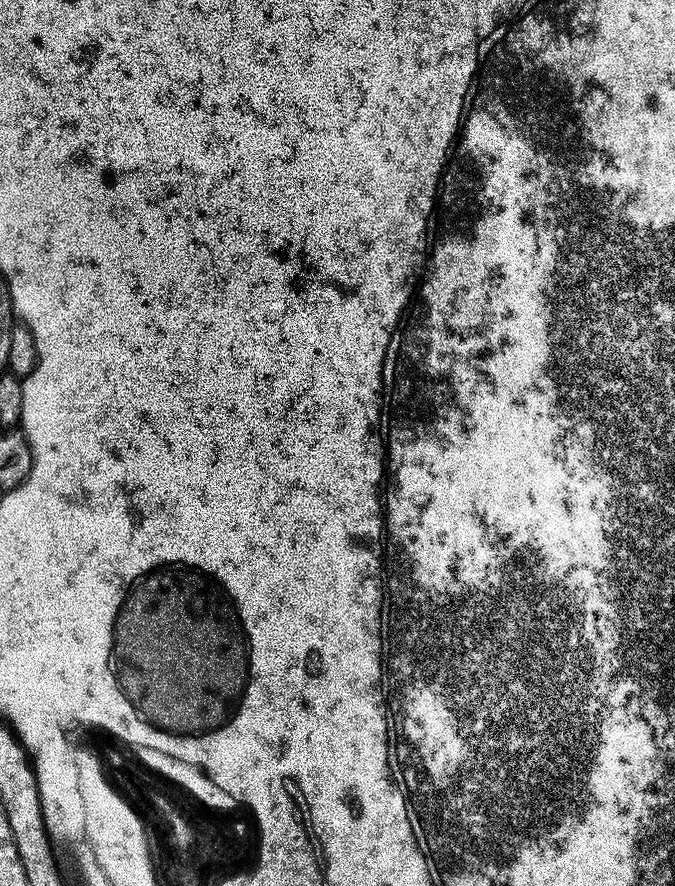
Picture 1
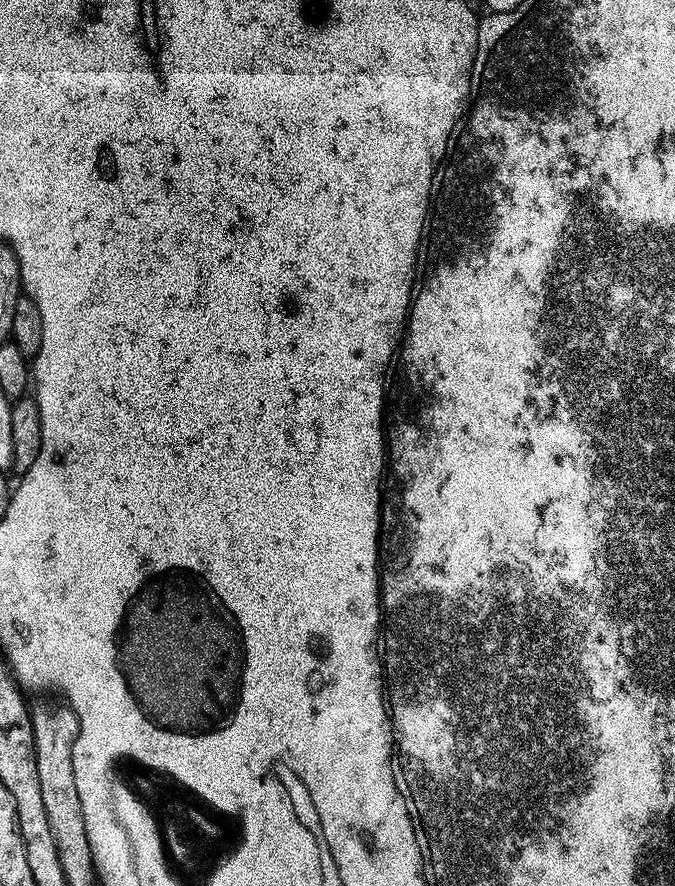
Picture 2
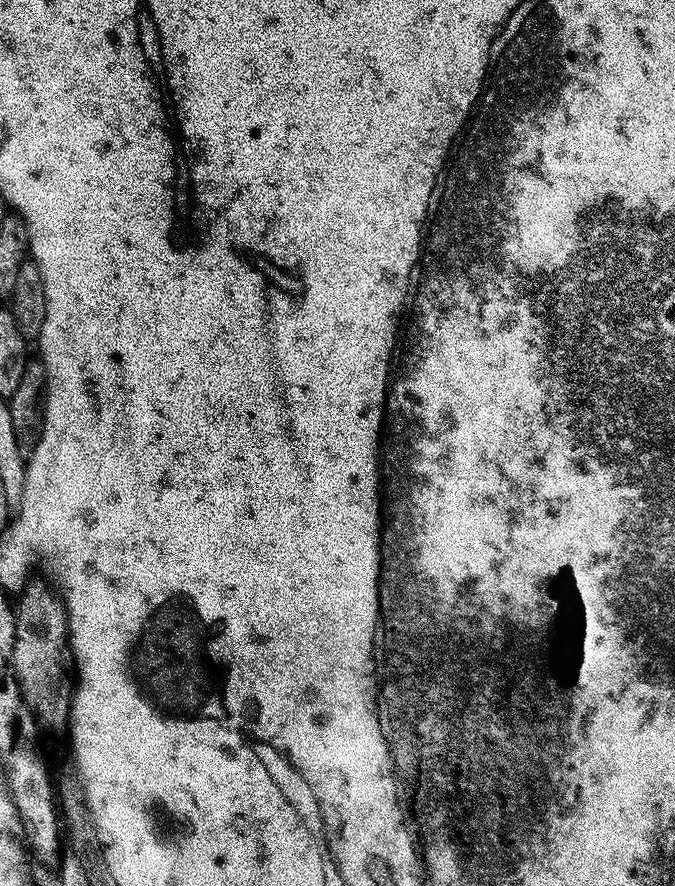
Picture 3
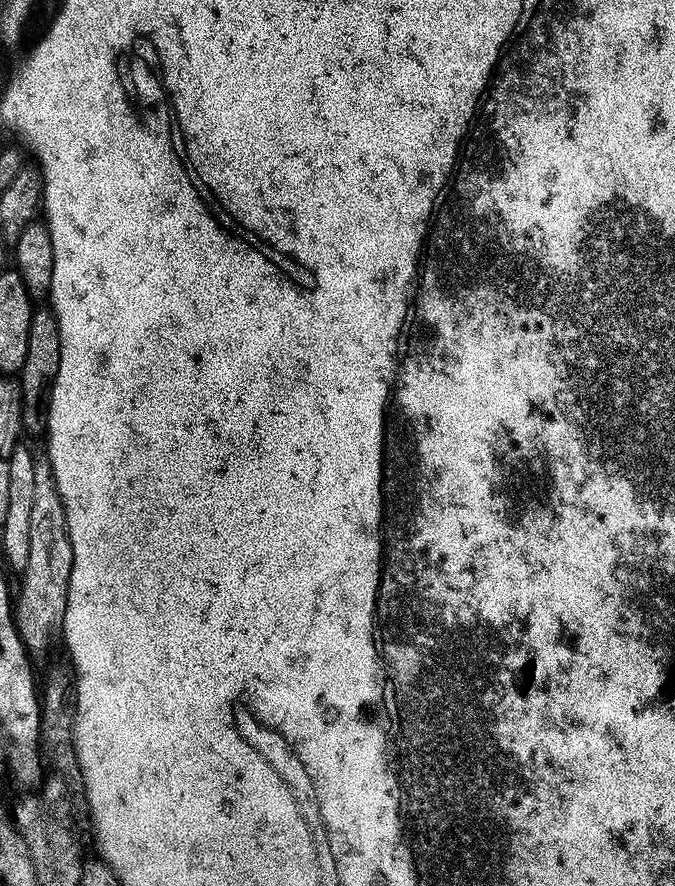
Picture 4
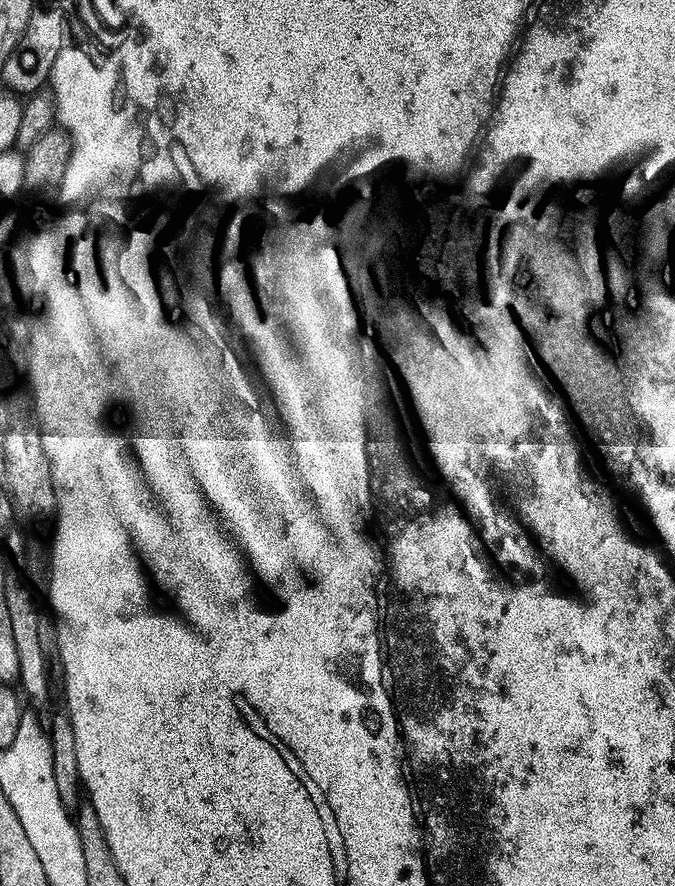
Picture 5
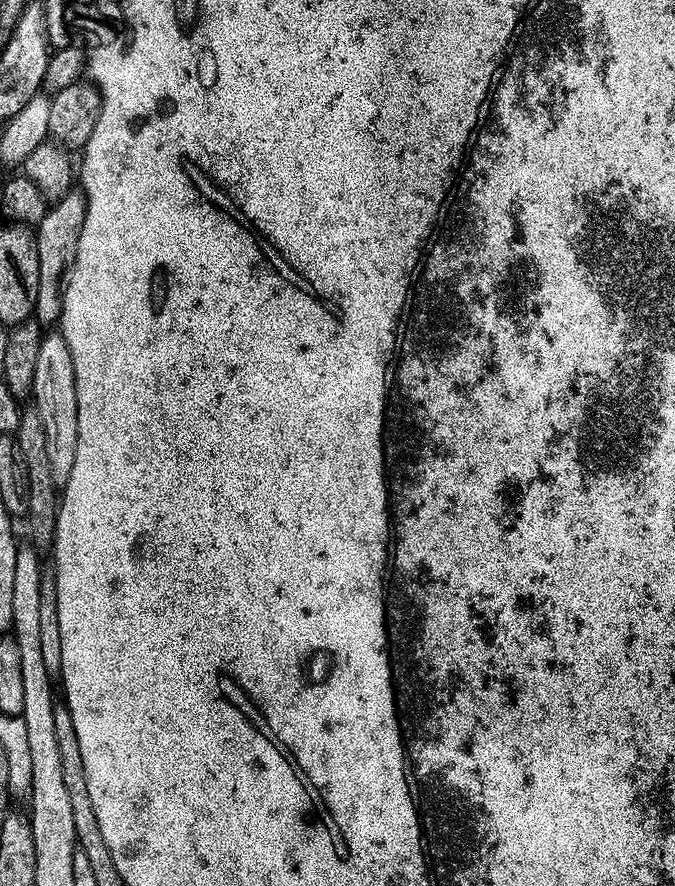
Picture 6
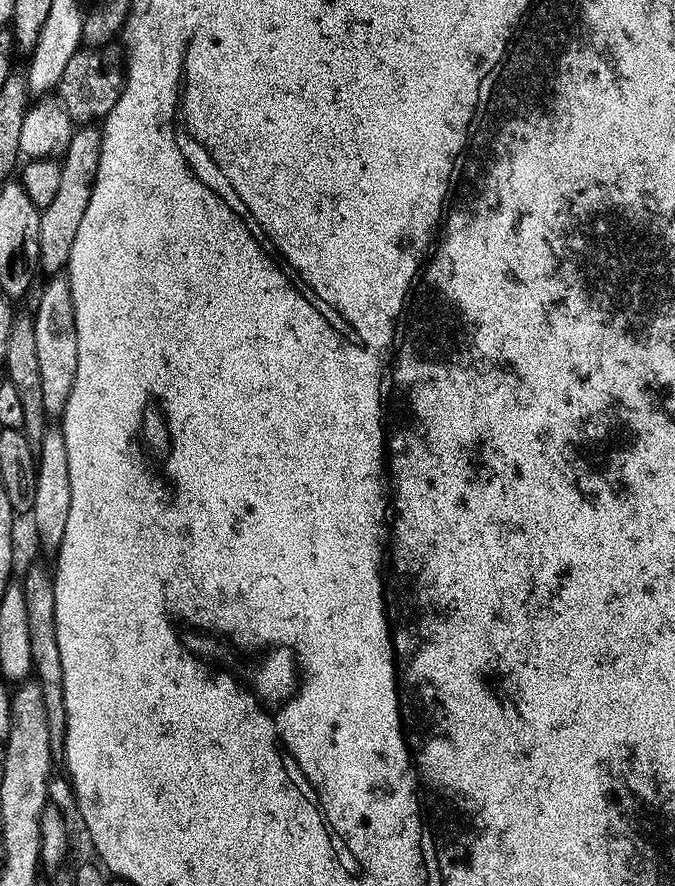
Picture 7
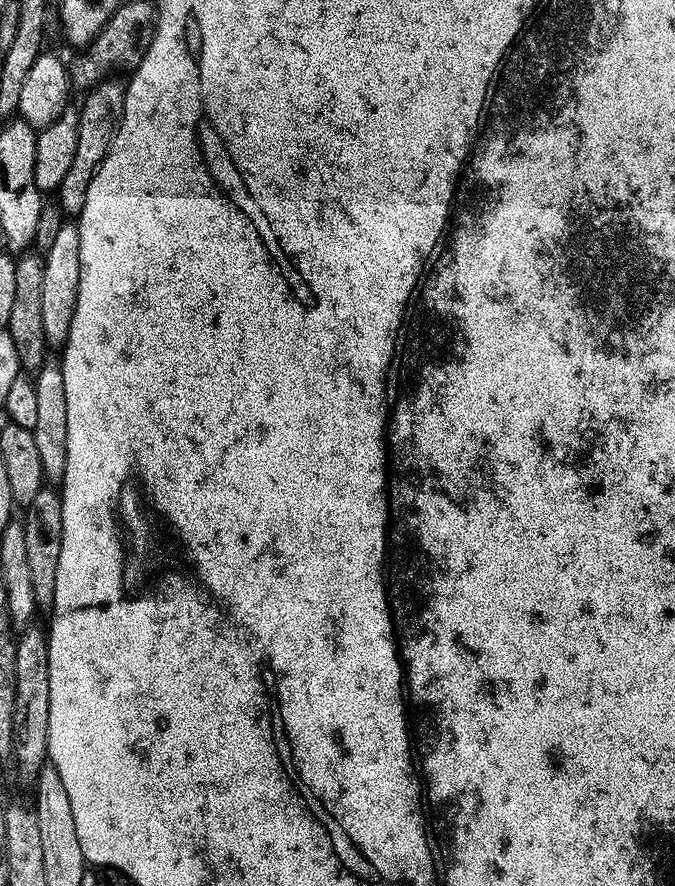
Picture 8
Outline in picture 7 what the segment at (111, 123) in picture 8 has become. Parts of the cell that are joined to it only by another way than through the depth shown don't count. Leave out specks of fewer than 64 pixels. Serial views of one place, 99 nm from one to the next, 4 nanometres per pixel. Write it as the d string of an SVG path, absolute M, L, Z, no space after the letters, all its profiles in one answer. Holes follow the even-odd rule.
M80 126L73 131L69 148L61 157L61 184L57 196L41 211L39 220L40 268L48 274L63 271L68 264L70 250L77 238L78 227L85 217L86 207L92 197L93 182L97 178L98 162L102 150L102 132L96 126Z

